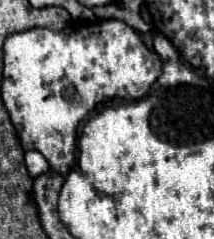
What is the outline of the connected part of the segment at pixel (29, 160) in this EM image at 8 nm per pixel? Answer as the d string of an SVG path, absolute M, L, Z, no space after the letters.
M37 150L25 152L25 164L27 164L27 170L29 170L29 174L33 178L37 178L37 176L41 176L41 174L45 174L49 170L49 162Z

